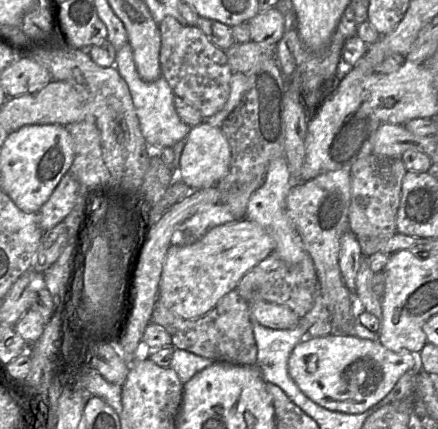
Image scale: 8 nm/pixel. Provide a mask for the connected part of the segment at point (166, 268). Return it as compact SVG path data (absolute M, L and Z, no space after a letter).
M242 218L240 220L235 220L233 222L229 222L223 225L216 226L212 229L210 229L205 235L203 235L199 240L196 242L184 245L184 246L178 246L178 245L171 245L171 247L168 249L168 252L166 254L166 258L164 261L162 274L159 282L158 287L158 298L163 302L163 304L178 314L180 317L185 319L194 319L200 316L205 315L210 310L212 310L218 301L228 292L236 289L239 281L241 278L249 272L251 269L253 269L259 262L267 258L269 255L271 255L274 252L275 249L275 241L271 237L271 235L258 223L248 220L246 218Z

